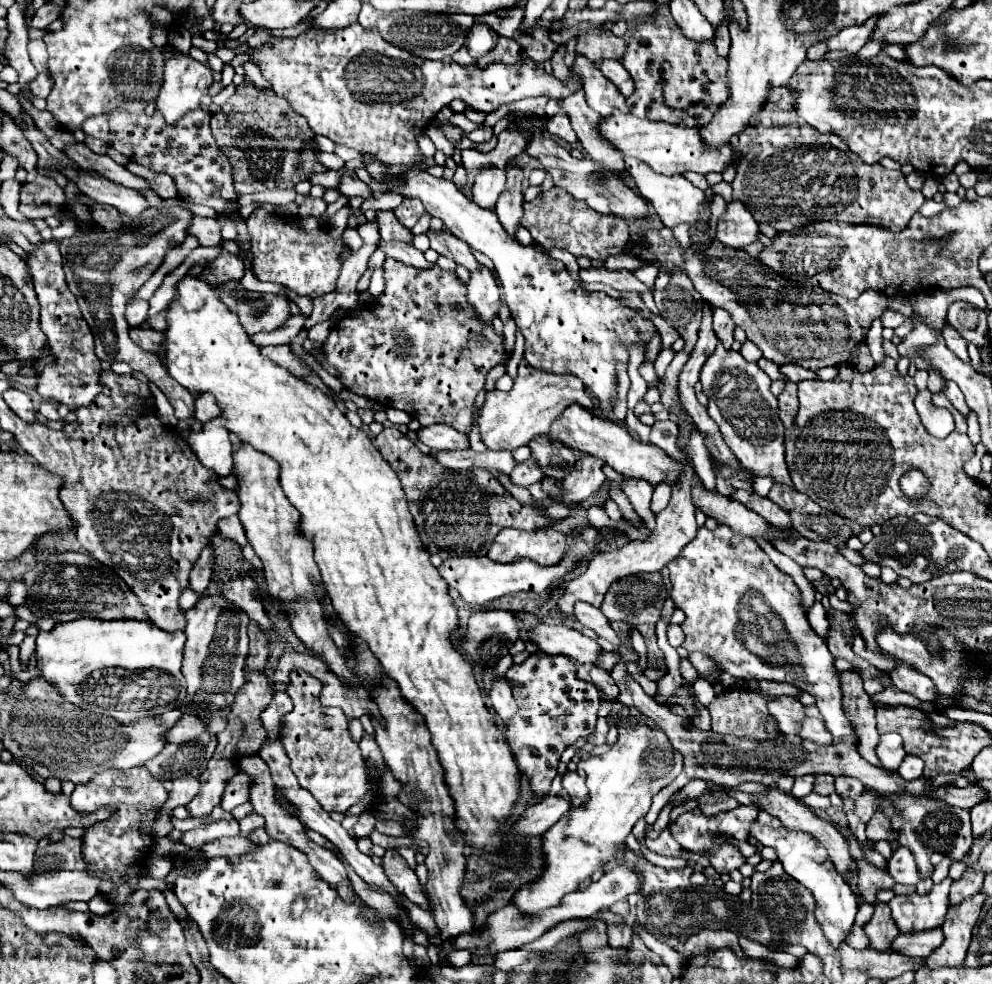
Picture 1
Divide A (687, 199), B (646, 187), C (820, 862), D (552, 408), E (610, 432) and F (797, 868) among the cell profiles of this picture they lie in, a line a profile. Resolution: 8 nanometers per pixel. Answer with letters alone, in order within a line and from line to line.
A B
C F
D
E

